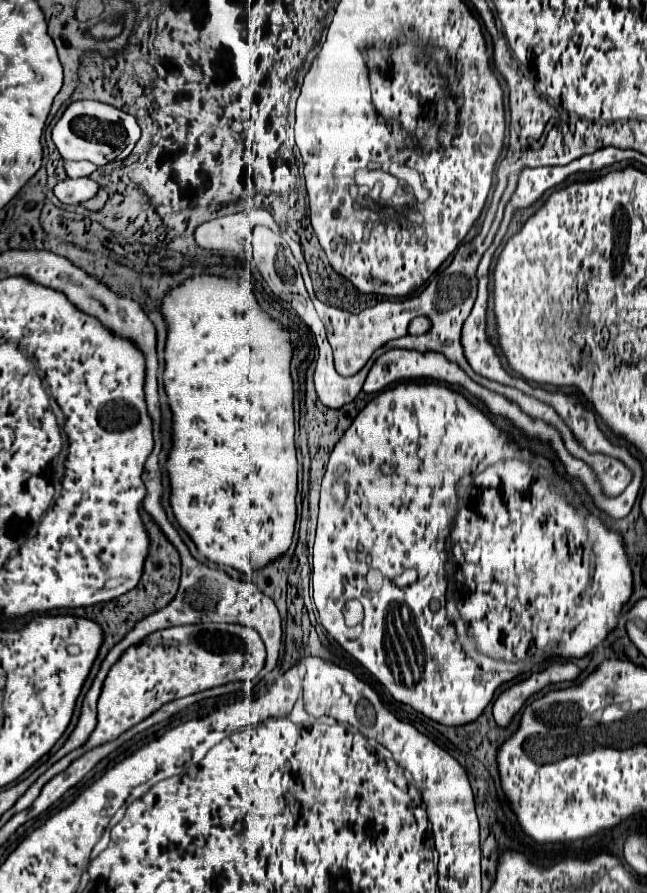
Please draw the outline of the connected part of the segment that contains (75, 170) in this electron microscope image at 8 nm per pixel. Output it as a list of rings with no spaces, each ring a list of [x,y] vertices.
[[[67,161],[65,163],[65,171],[69,177],[79,179],[79,177],[89,177],[97,167],[89,161]]]

